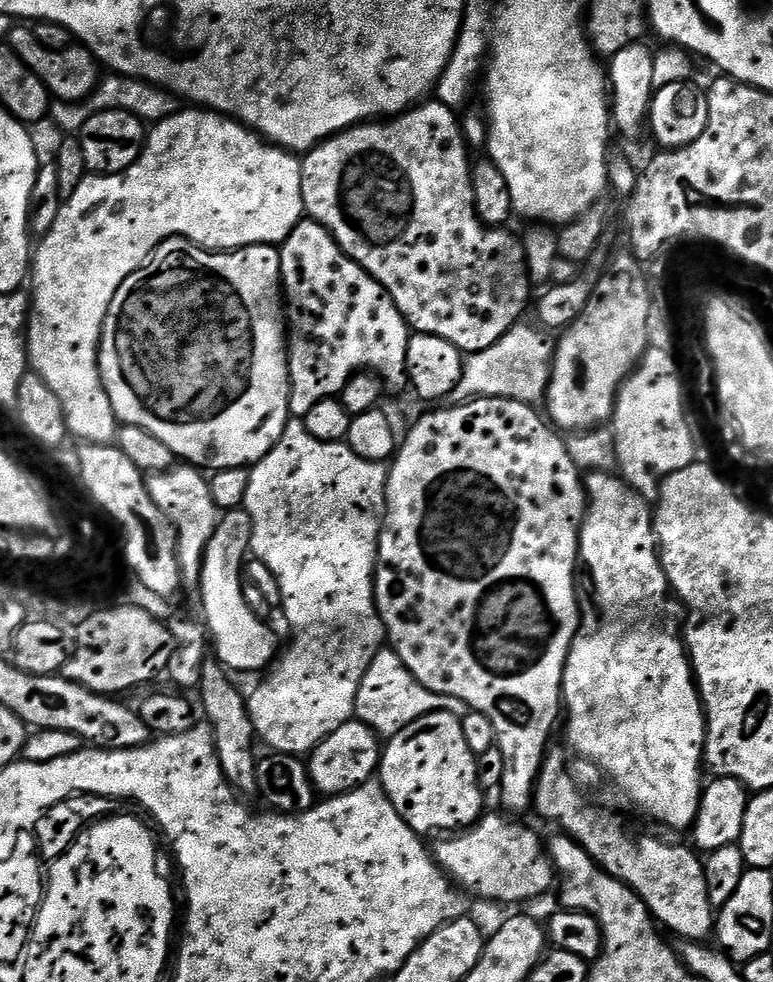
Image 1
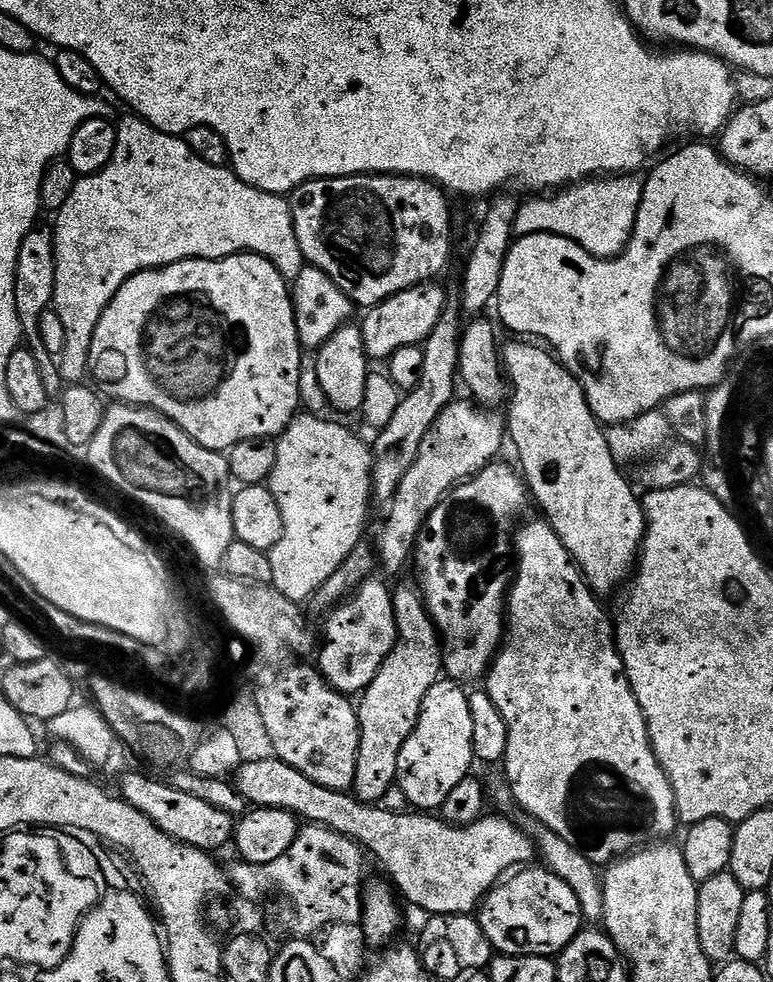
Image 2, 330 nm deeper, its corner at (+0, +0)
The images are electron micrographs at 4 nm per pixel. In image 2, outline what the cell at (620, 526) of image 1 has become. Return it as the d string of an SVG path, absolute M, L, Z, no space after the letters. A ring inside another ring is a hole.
M516 342L520 344L505 343L502 348L502 363L507 379L510 381L510 403L506 411L506 432L510 437L510 444L516 447L516 456L520 459L518 463L519 471L522 473L522 479L530 493L531 499L540 503L543 515L546 517L552 529L558 534L558 538L566 546L568 553L572 555L573 561L580 573L588 581L588 587L597 594L603 592L612 592L615 588L623 589L629 583L634 569L638 563L638 557L642 551L644 535L648 530L648 521L644 515L644 506L641 497L632 493L632 488L628 485L628 480L623 476L621 465L618 464L611 453L611 448L607 444L605 429L602 427L596 415L590 410L588 399L584 393L584 387L580 381L576 380L572 373L560 363L559 359L547 347L541 346L536 342Z

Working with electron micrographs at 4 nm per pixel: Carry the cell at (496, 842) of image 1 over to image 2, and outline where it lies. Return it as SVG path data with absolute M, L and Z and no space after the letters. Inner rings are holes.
M275 758L241 764L235 774L234 783L236 789L248 799L249 805L286 810L308 824L321 824L322 827L329 828L340 836L347 836L357 842L365 853L373 852L380 859L385 872L392 878L391 883L399 895L405 901L408 899L414 907L425 908L432 916L466 916L475 913L483 904L484 897L513 869L517 866L531 865L535 861L532 859L537 859L538 856L538 848L533 837L527 836L518 825L511 824L500 816L485 814L470 826L455 828L453 824L447 824L443 818L437 818L432 814L394 812L376 804L364 804L348 792L330 790L326 786L318 786L318 782L310 782L306 774L294 770L294 766Z

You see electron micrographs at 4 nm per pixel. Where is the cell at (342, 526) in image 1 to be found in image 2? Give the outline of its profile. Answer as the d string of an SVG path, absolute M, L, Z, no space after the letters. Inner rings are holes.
M300 414L291 420L288 429L276 440L278 462L266 482L269 491L277 500L284 522L284 536L268 552L271 587L279 590L286 598L297 602L311 597L347 562L348 557L361 547L364 527L368 524L368 507L373 507L372 462L374 452L348 428L323 420L320 414Z

